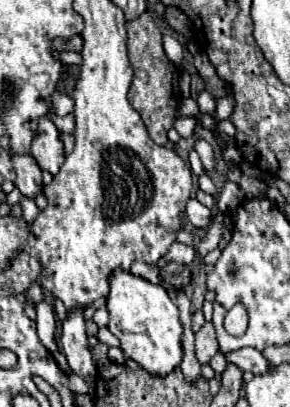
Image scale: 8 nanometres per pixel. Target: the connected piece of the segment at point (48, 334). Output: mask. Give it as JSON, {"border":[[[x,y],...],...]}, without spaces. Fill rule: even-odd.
{"border":[[[42,301],[35,306],[36,309],[36,328],[42,344],[50,352],[58,350],[56,342],[55,330],[55,318],[53,317],[53,307]]]}

